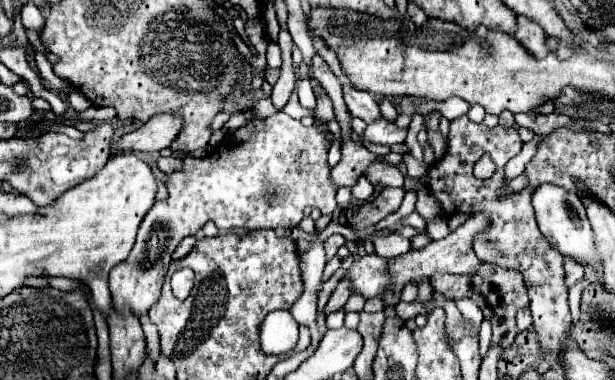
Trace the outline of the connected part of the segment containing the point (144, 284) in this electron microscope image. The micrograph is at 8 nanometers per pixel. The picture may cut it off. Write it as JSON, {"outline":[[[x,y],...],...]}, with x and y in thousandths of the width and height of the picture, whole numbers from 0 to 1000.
{"outline":[[[410,271],[410,276],[400,282],[400,287],[393,287],[393,303],[400,308],[400,324],[397,324],[390,339],[384,339],[380,350],[371,350],[371,355],[364,361],[364,371],[361,371],[361,376],[358,376],[358,382],[354,382],[341,408],[325,413],[325,418],[319,418],[319,413],[302,413],[299,429],[296,429],[296,445],[293,445],[293,450],[273,455],[273,476],[270,476],[270,492],[273,492],[273,524],[267,524],[267,529],[254,529],[254,534],[250,534],[250,545],[237,561],[237,571],[234,571],[228,603],[224,603],[224,629],[221,629],[218,655],[211,661],[211,671],[208,671],[198,692],[192,692],[192,697],[179,713],[179,771],[182,771],[182,792],[185,792],[189,813],[211,808],[211,813],[218,818],[221,834],[228,834],[231,824],[241,824],[241,808],[250,803],[250,797],[260,787],[260,755],[263,755],[263,745],[267,745],[267,724],[270,724],[273,697],[276,697],[276,687],[280,687],[280,666],[286,661],[286,650],[293,645],[293,634],[296,634],[299,624],[306,624],[306,618],[319,618],[319,608],[325,608],[338,582],[348,582],[351,597],[354,597],[358,608],[371,608],[371,603],[380,603],[380,597],[400,597],[400,603],[410,608],[410,603],[481,597],[481,592],[491,582],[491,571],[494,571],[494,550],[498,550],[498,545],[514,545],[514,550],[520,550],[524,566],[540,566],[540,561],[546,555],[550,539],[546,539],[546,524],[543,524],[543,518],[546,518],[550,492],[546,492],[546,487],[540,482],[540,471],[537,471],[537,450],[540,450],[540,439],[537,439],[533,424],[530,424],[533,408],[527,408],[527,397],[533,392],[533,361],[530,361],[530,355],[533,355],[533,339],[527,339],[527,329],[494,334],[485,313],[468,308],[468,303],[459,297],[459,292],[439,303],[439,308],[423,308],[423,303],[413,303],[413,297],[410,297],[413,276],[416,276],[416,271]]]}

